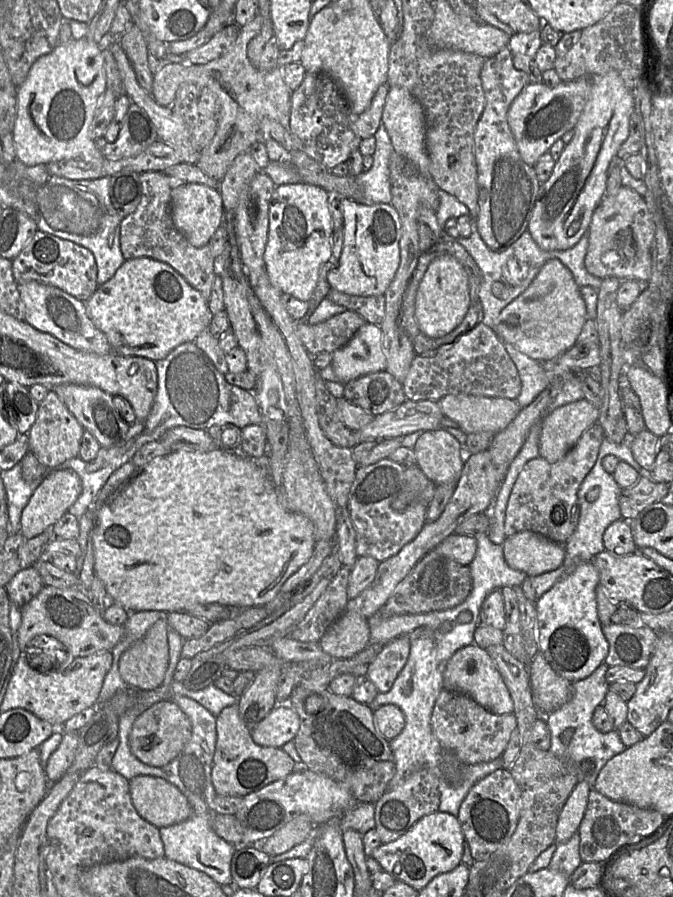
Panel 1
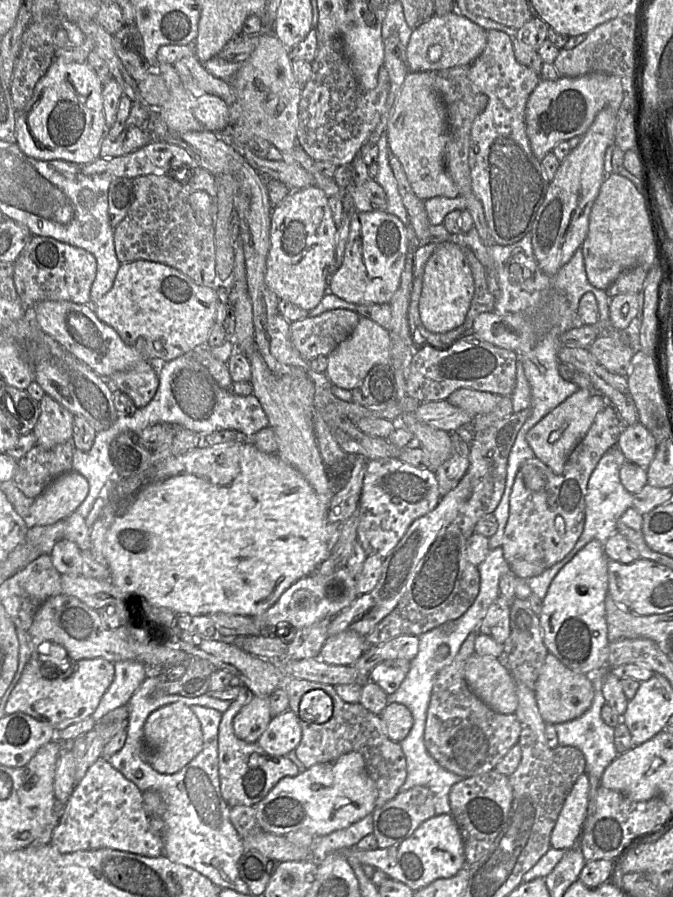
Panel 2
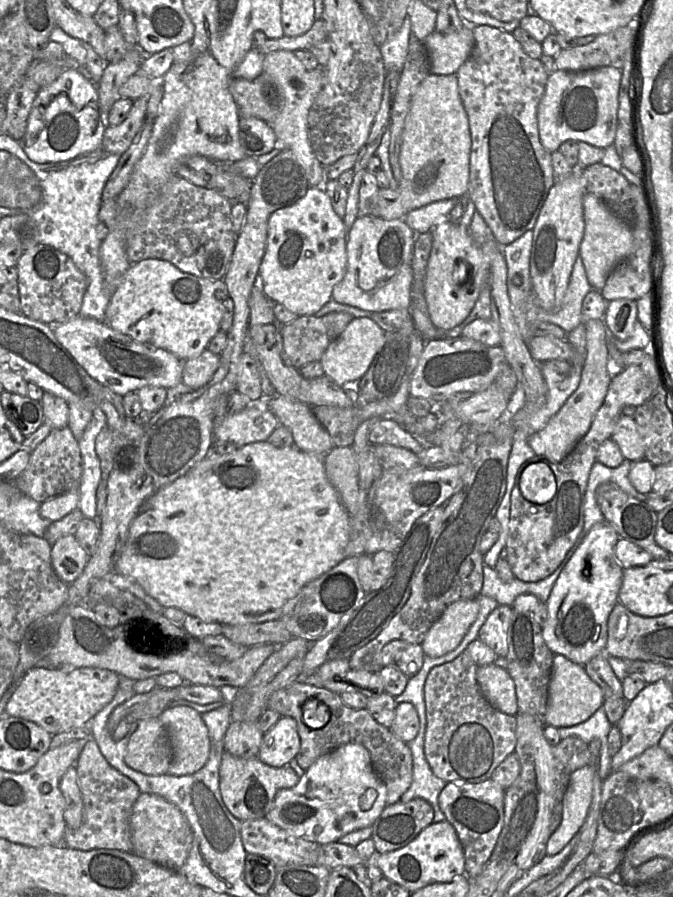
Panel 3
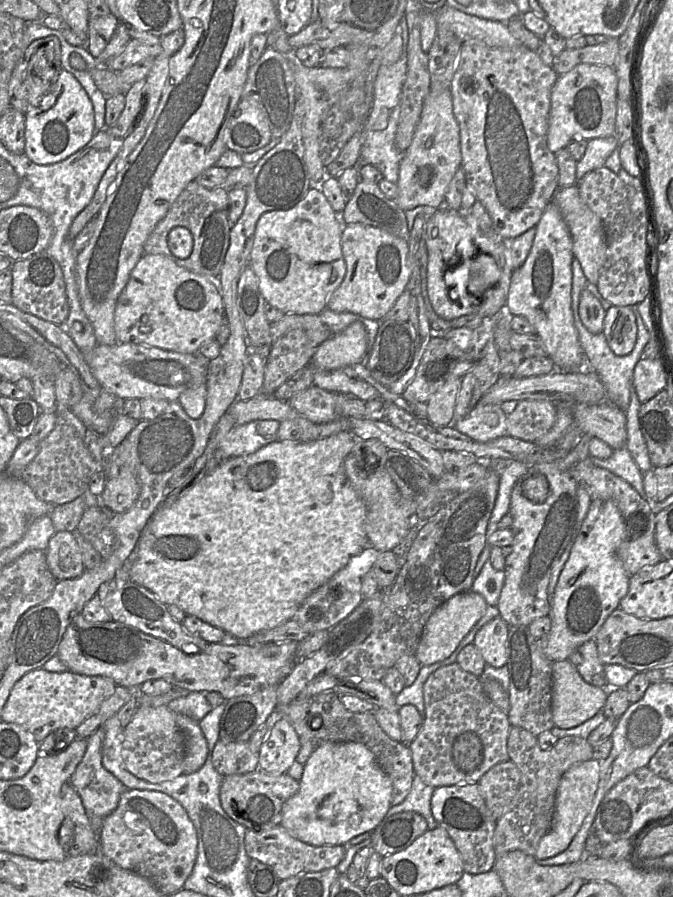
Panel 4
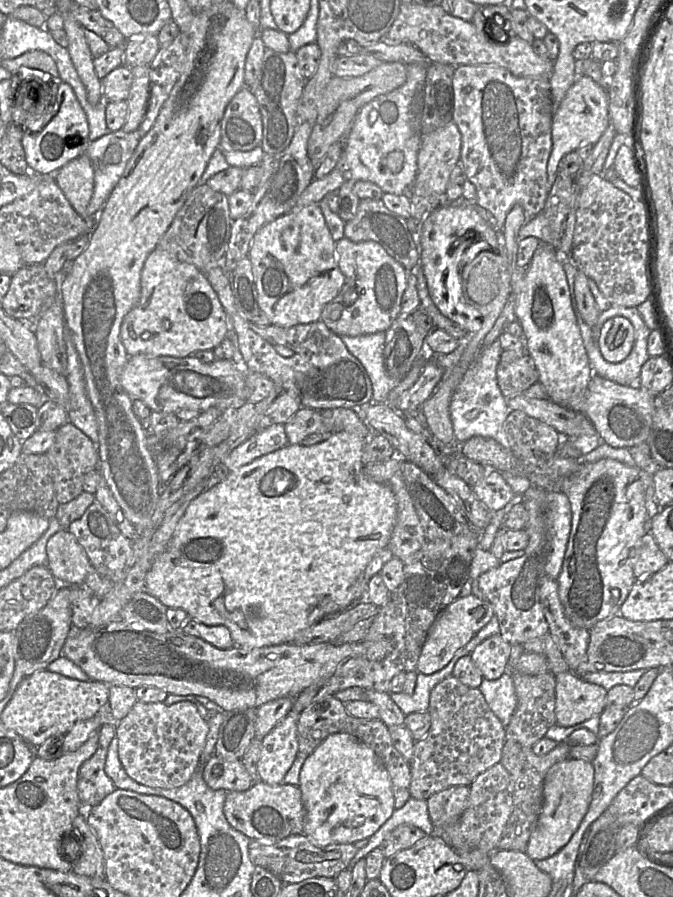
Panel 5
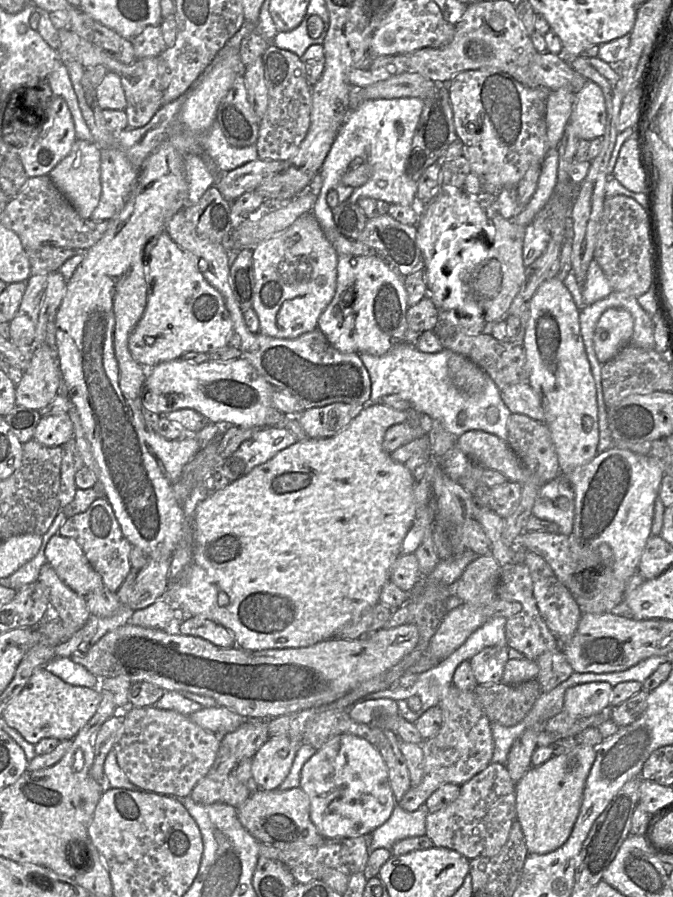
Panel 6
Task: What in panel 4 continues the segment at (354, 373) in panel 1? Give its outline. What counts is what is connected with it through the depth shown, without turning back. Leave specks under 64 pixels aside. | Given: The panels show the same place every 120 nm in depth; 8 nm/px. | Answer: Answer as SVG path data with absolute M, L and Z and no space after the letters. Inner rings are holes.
M356 321L323 342L312 358L312 366L321 370L337 370L361 364L368 354L368 337L364 323Z

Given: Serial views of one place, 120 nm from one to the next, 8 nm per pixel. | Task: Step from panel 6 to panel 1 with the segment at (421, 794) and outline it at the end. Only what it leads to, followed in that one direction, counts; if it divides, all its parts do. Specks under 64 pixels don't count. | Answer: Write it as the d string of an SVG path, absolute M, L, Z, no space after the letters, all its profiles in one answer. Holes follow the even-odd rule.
M445 688L440 692L433 707L431 724L443 750L455 753L465 765L490 762L501 757L511 733L517 728L517 720L513 713L494 714L469 696Z

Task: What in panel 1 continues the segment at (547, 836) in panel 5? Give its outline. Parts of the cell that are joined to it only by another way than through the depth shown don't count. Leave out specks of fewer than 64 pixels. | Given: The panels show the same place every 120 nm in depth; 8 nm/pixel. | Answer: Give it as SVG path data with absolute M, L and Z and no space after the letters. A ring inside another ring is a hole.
M585 780L579 781L572 790L558 818L555 843L565 843L578 832L590 790L591 786Z

